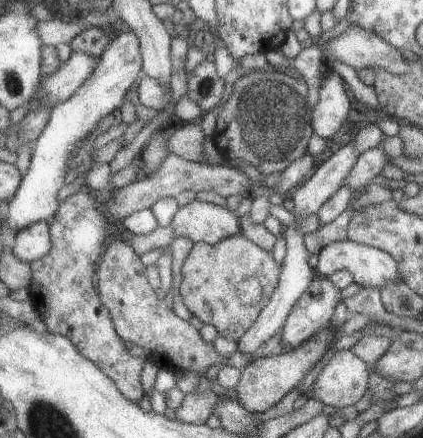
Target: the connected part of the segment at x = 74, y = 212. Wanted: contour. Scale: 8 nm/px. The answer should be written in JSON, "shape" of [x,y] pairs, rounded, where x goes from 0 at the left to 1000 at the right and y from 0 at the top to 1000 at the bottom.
{"shape":[[[184,425],[135,477],[118,511],[125,564],[104,589],[73,600],[78,635],[66,660],[90,719],[106,735],[109,756],[163,769],[196,813],[229,829],[305,913],[326,920],[345,902],[331,852],[355,820],[310,808],[300,781],[279,765],[234,664],[227,664],[227,596],[246,573],[260,527],[246,473],[227,461],[217,438]]]}

